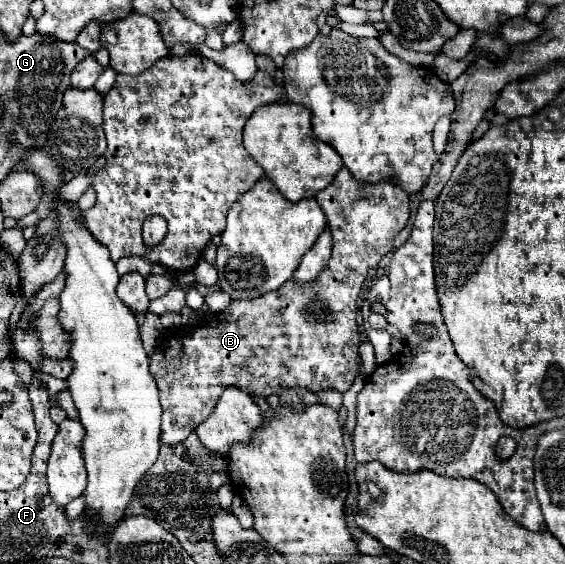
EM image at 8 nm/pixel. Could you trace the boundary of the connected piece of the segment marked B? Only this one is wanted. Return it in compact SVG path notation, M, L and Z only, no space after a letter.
M343 166L335 180L315 194L315 200L321 204L321 210L327 216L329 232L333 236L333 252L327 266L313 282L295 284L289 280L273 294L269 292L255 300L233 300L225 312L201 320L199 328L165 332L163 342L151 356L151 374L159 386L159 398L163 406L163 442L183 442L195 430L195 426L211 414L217 398L229 384L263 396L269 396L279 386L303 386L313 392L321 388L335 388L345 392L353 384L355 374L359 372L359 326L355 322L357 296L369 270L375 268L381 258L393 250L395 236L407 224L409 194L403 192L401 186L397 186L393 180L377 184L357 182Z

